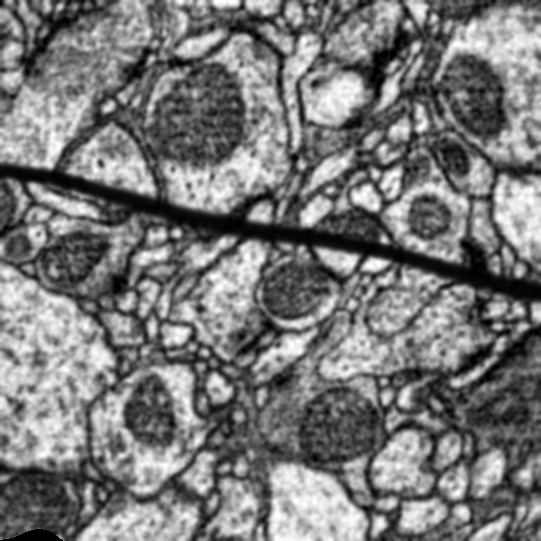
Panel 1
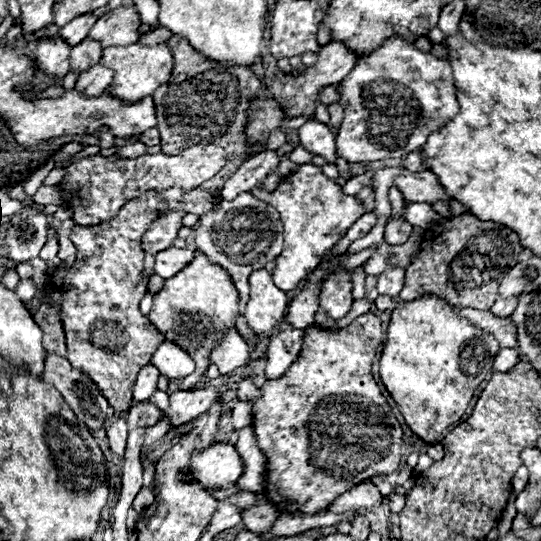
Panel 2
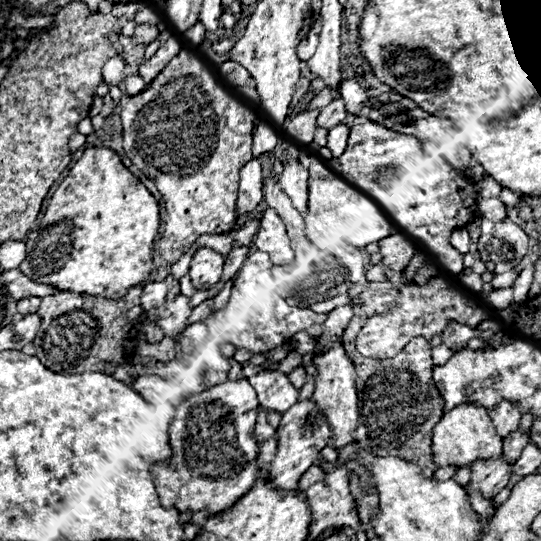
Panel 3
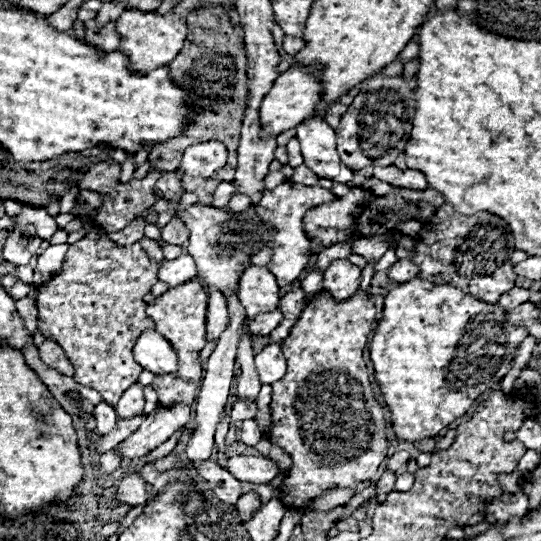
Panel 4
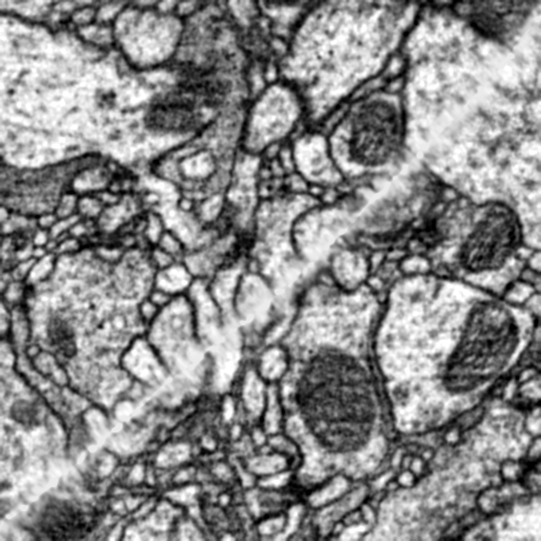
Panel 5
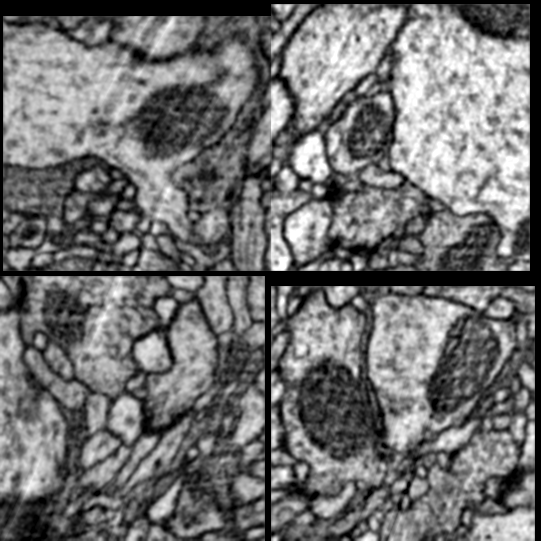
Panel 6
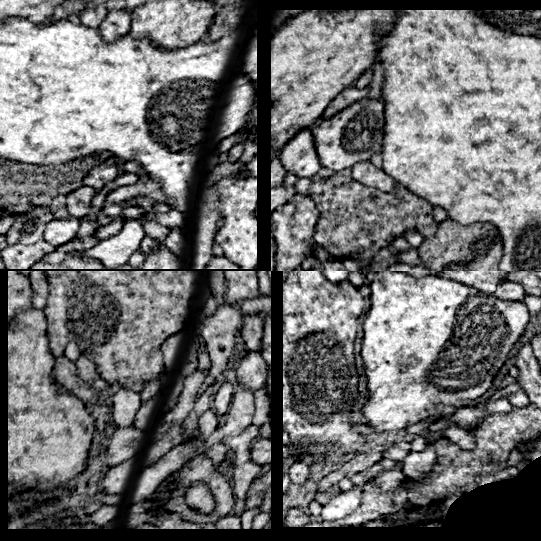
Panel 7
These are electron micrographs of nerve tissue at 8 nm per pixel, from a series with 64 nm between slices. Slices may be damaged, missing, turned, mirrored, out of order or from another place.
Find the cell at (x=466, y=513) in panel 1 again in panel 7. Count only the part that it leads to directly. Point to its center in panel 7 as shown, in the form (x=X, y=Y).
(x=93, y=18)

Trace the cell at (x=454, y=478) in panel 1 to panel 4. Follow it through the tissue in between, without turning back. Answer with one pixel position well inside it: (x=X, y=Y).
(x=110, y=12)

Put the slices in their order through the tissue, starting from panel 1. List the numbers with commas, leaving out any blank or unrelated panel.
1, 2, 3, 4, 5, 6, 7

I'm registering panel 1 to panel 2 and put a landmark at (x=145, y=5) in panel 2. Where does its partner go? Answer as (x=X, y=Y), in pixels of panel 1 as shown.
(x=387, y=540)

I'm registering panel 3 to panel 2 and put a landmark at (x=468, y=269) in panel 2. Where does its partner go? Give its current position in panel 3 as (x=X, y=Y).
(x=80, y=325)

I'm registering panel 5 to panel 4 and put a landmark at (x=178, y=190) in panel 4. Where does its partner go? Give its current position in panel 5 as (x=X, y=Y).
(x=171, y=197)

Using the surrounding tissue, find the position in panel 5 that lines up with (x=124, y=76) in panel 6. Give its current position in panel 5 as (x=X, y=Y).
(x=123, y=74)

